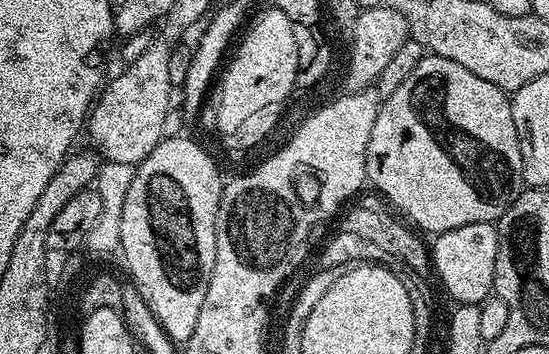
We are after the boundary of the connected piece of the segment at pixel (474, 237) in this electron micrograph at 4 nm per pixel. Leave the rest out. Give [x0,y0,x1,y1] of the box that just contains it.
[430,222,498,306]

